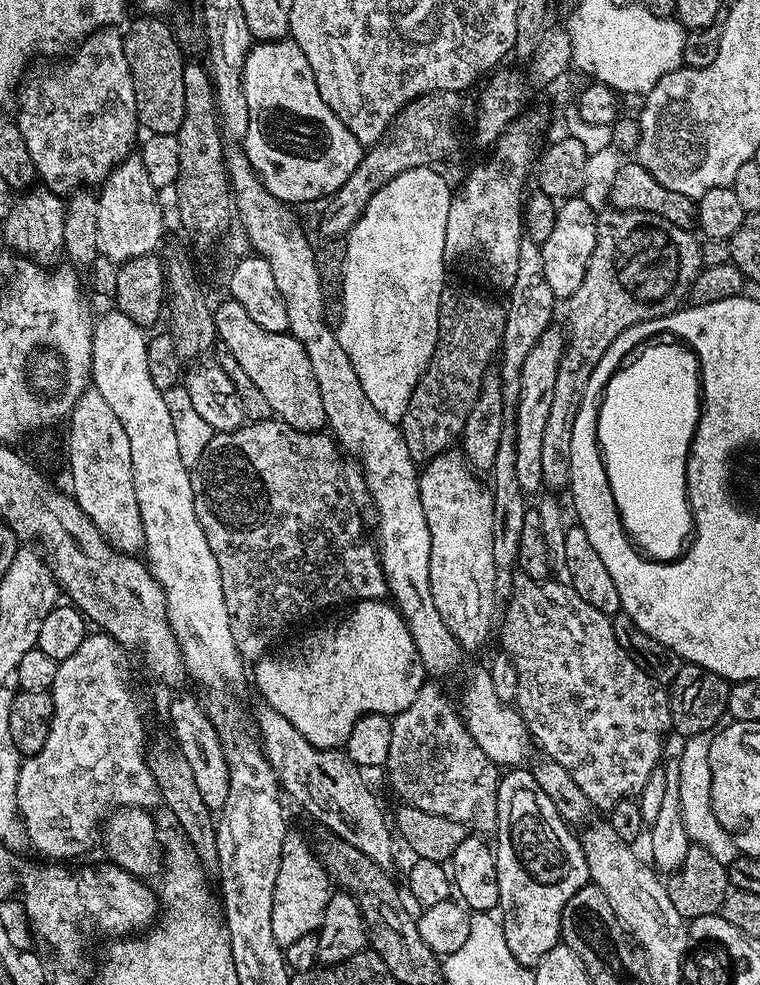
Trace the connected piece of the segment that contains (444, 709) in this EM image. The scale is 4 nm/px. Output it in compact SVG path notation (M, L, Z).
M426 682L418 690L418 698L414 698L414 702L410 702L410 706L406 706L406 710L396 713L395 716L391 717L392 733L390 734L389 744L389 756L386 763L386 771L388 770L388 780L392 783L392 788L401 796L405 805L417 808L423 812L429 812L430 814L438 814L439 816L446 816L451 820L457 820L462 822L469 829L475 830L480 834L488 834L492 827L496 824L496 800L498 800L497 793L497 781L498 781L498 765L490 760L479 749L478 743L474 742L474 738L467 730L467 726L464 725L464 720L458 711L457 705L454 700L447 696L442 689L439 688L439 683Z

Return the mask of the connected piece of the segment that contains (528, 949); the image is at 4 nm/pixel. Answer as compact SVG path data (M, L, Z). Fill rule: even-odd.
M496 868L500 883L501 901L499 911L504 911L502 925L506 946L518 963L525 966L535 966L547 952L554 950L554 946L561 943L560 919L566 902L586 883L586 876L580 870L560 878L554 886L546 880L540 880L532 870L520 868Z

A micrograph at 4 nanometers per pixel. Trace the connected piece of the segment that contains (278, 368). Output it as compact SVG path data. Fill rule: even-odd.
M225 298L220 305L215 305L212 321L219 343L224 343L221 344L223 351L229 352L234 362L246 370L250 382L258 386L266 402L272 400L272 392L276 392L276 396L300 396L300 400L308 396L308 380L314 378L314 371L306 350L292 335L262 330L262 326L258 326L258 322L254 322L254 318L242 310L240 303L231 298Z

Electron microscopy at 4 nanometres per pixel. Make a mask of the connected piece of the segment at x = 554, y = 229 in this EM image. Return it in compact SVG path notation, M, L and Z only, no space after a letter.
M584 198L565 200L555 209L552 226L547 229L545 240L540 244L542 270L545 282L553 291L555 299L566 302L582 286L582 278L586 274L586 266L590 262L590 254L594 254L596 241L596 217Z

